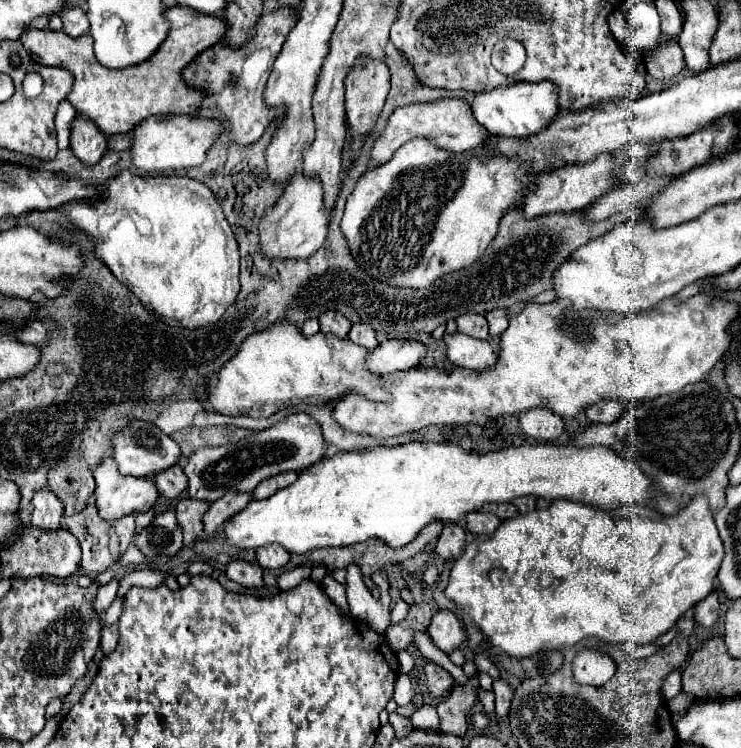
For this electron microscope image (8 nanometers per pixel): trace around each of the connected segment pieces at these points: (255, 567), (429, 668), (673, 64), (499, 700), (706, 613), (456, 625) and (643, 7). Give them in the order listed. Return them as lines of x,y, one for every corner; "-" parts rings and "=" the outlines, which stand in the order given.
235,560
227,566
227,578
243,586
263,586
263,568
255,562
=
429,660
425,664
425,676
427,676
427,686
433,696
445,696
455,686
455,680
451,678
451,674
=
677,38
669,40
669,44
659,42
659,46
653,52
643,54
643,58
645,58
647,72
657,80
673,78
685,66
683,52
681,52
681,46
677,44
=
501,678
493,680
493,692
495,692
495,712
499,718
507,716
511,700
513,700
513,690
509,688
509,684
505,684
=
711,592
707,598
703,598
697,606
695,606
695,620
705,626
705,628
711,628
715,622
717,622
717,616
719,616
719,594
717,592
=
439,610
433,620
431,620
431,626
429,626
429,636
433,638
435,646
441,648
443,652
451,652
455,648
459,648
465,640
467,640
467,634
465,634
465,628
463,624
459,622
459,618
451,612
451,610
=
635,2
627,14
627,22
633,30
633,42
647,50
653,50
659,42
661,28
659,28
659,14
651,2

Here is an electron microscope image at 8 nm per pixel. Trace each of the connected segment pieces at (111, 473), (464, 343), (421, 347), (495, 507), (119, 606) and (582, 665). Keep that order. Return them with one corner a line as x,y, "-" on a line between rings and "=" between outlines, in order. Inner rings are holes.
105,458
101,464
97,464
97,468
93,470
95,476
95,506
101,512
103,520
117,520
121,516
127,516
129,512
133,514
141,514
141,512
149,512
159,498
159,490
153,482
153,478
135,478
135,476
125,476
119,472
117,462
113,458
=
463,332
455,334
445,334
443,336
445,346
447,346
447,358
461,368
467,370
485,370
495,364
495,350
491,348
489,342
481,342
477,338
465,336
=
385,340
381,342
367,360
373,374
387,376
401,370
417,368
427,354
427,346
417,340
=
505,502
505,504
485,504
483,510
485,510
485,512
493,512
493,514
499,516
501,520
513,518
513,516
517,514
517,508
515,508
511,502
=
116,597
111,606
105,611
103,621
105,625
111,626
119,620
123,611
123,599
=
581,650
573,660
573,674
579,684
603,686
615,674
615,662
601,650

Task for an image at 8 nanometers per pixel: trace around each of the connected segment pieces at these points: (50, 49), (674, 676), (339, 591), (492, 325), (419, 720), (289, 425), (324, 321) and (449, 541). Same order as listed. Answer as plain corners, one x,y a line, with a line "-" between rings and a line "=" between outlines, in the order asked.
185,6
167,8
167,18
171,20
171,32
157,50
151,60
143,64
129,66
123,70
109,70
95,60
93,54
93,38
81,36
71,38
65,32
51,30
27,30
19,40
29,52
31,60
43,66
59,66
73,74
77,86
71,88
67,100
73,108
93,122
97,122
99,130
107,136
111,134
127,134
139,122
157,114
197,114
203,104
207,92
199,92
185,84
181,78
183,68
205,48
223,40
227,32
227,24
223,18
205,16
201,12
193,12
=
673,670
663,684
663,698
671,700
681,692
681,670
=
325,576
323,578
323,588
325,588
325,592
329,592
329,598
333,598
335,606
341,608
341,612
349,614
349,606
347,606
347,600
345,600
345,586
335,582
331,576
=
497,308
497,310
491,310
487,314
487,320
489,320
489,334
493,338
499,338
501,332
507,328
509,324
509,318
507,318
507,308
=
425,704
419,710
415,710
411,716
411,722
413,722
415,730
439,732
439,716
437,716
435,706
431,706
431,704
=
291,414
269,430
257,432
255,436
243,438
237,444
201,448
187,458
183,472
189,478
189,498
215,502
225,492
253,492
255,486
281,472
301,472
325,456
325,440
321,426
309,414
=
323,312
319,316
321,332
333,332
339,338
345,338
351,330
351,322
341,312
=
447,522
447,524
443,524
441,536
435,544
435,554
439,554
443,560
457,558
463,552
463,544
465,544
463,528
459,524

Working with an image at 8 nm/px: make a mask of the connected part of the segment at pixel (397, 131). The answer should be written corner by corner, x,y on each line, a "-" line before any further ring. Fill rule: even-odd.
441,98
437,102
427,102
427,104
409,104
409,106
397,108
391,114
385,132
377,138
373,146
375,164
389,162
397,148
421,136
435,140
441,148
447,148
453,152
465,152
465,150
473,150
477,144
481,144
481,140
485,140
485,128
481,128
481,124
473,120
471,104
463,98

